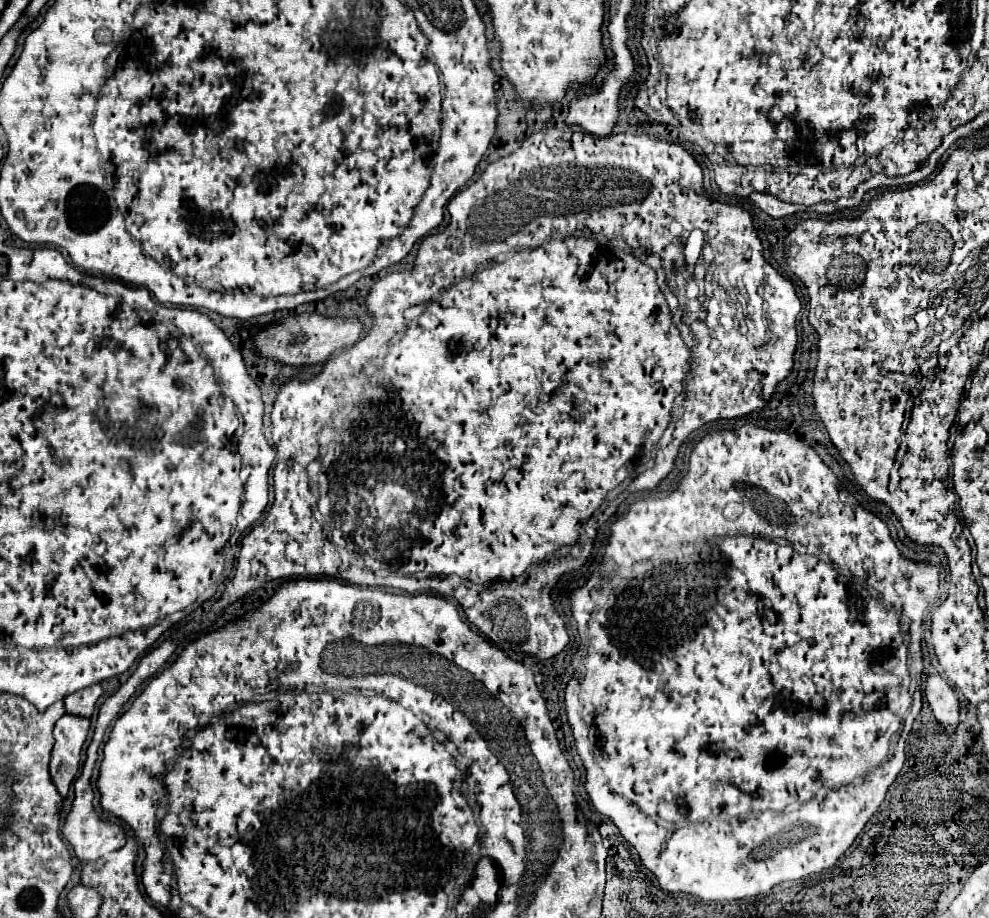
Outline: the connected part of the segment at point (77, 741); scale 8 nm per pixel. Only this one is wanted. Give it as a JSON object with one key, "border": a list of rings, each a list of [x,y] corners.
{"border":[[[64,714],[54,726],[54,750],[50,774],[56,790],[66,798],[80,768],[80,754],[90,730],[90,720]]]}

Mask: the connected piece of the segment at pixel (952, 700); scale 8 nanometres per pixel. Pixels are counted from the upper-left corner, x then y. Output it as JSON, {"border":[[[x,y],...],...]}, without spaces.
{"border":[[[930,674],[926,680],[926,700],[942,726],[956,728],[960,724],[960,704],[954,688],[938,674]]]}

